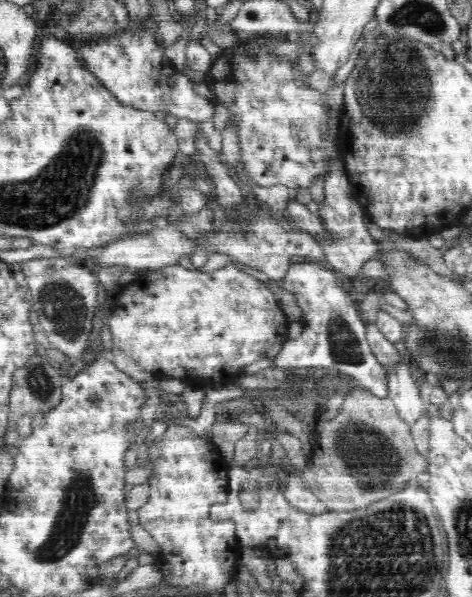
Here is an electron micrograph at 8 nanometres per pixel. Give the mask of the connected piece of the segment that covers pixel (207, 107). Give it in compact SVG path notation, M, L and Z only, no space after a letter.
M134 25L132 29L113 34L107 39L72 44L85 68L124 105L153 113L161 111L177 119L189 119L193 122L213 122L215 119L215 105L211 100L195 93L193 83L187 76L175 70L160 48L159 34L144 29L138 30Z

